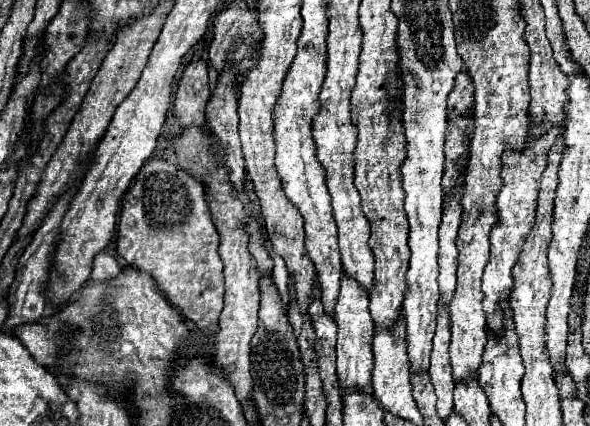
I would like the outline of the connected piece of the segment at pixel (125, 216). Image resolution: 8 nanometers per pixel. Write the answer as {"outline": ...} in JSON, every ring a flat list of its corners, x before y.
{"outline":[[149,159,123,195,117,237,117,253,131,267,151,273,159,289,165,291,167,299,179,307,187,319,195,321,203,333,209,333,209,325,217,325,219,313,223,309,223,261,217,253,219,233,211,221,211,211,199,181,169,161]]}

